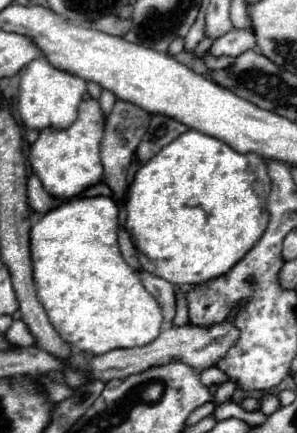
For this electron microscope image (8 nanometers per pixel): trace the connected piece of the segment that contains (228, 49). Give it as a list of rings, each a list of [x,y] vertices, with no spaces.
[[[230,30],[228,34],[220,36],[218,40],[214,40],[214,44],[210,46],[210,50],[206,54],[210,56],[238,56],[244,50],[256,48],[256,40],[252,38],[252,30]]]

